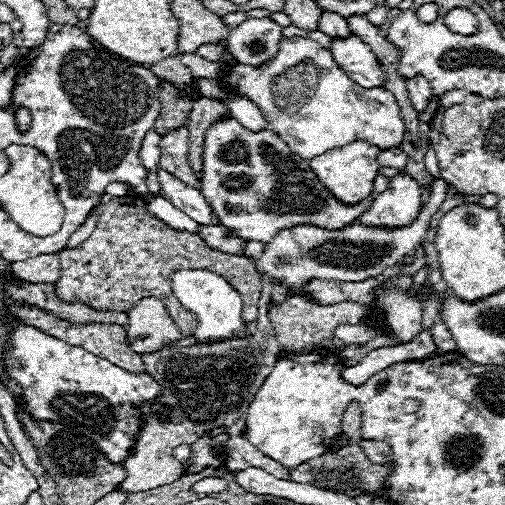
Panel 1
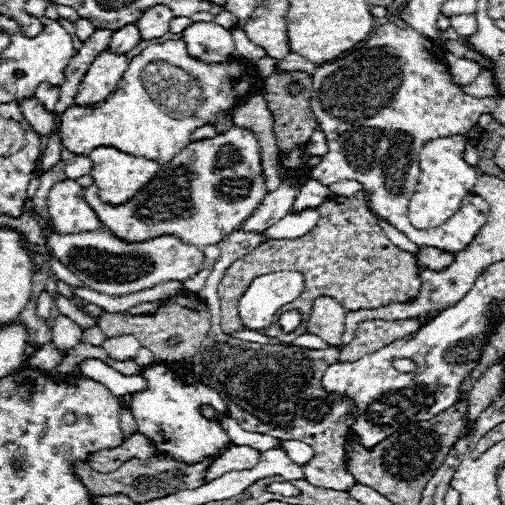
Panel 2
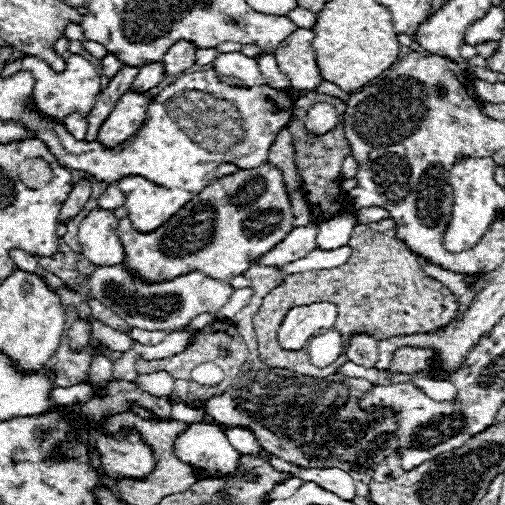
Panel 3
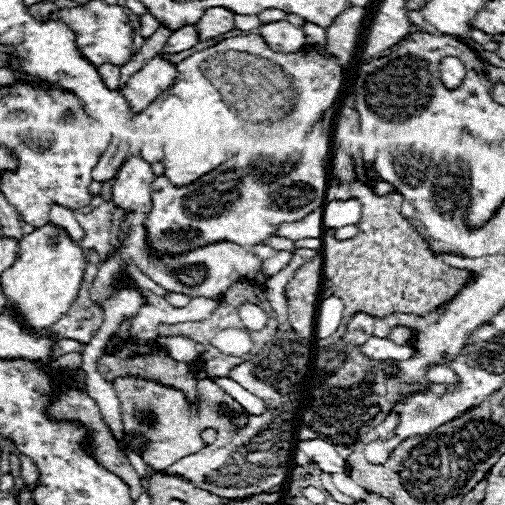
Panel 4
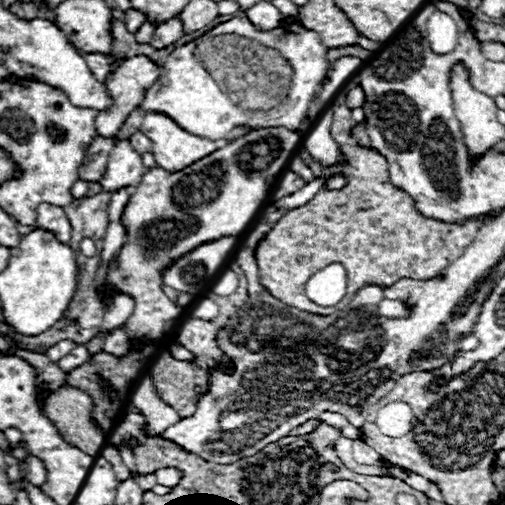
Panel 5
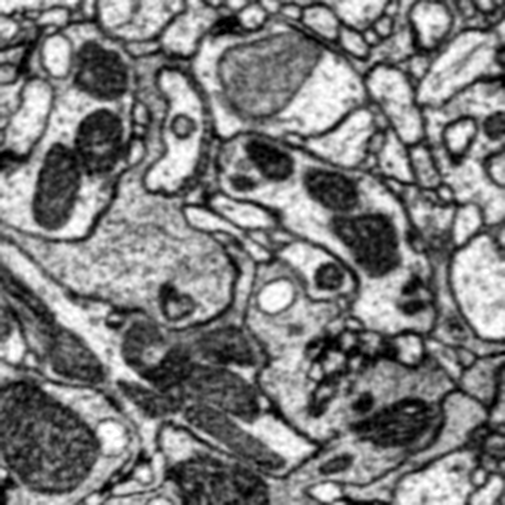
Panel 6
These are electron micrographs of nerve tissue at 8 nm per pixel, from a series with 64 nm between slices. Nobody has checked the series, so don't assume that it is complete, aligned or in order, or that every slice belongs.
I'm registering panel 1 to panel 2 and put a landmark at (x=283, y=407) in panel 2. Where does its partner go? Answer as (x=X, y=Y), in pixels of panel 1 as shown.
(x=197, y=406)

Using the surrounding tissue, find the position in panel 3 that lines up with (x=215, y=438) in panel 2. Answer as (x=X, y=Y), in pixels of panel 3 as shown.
(x=253, y=468)

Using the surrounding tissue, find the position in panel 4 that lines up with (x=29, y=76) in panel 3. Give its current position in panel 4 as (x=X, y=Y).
(x=67, y=23)

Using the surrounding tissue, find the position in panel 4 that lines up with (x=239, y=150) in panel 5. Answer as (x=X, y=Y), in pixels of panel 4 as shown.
(x=249, y=164)

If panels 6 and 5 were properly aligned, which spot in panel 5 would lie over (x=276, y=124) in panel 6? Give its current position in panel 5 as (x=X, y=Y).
(x=244, y=124)

